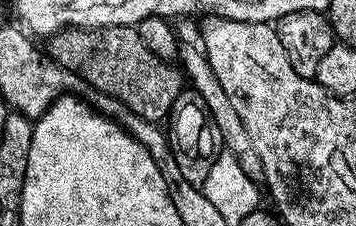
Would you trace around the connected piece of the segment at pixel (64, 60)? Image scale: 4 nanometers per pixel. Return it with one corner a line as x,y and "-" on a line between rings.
110,25
107,28
67,28
52,34
48,56
63,69
77,74
94,92
115,98
135,115
158,124
166,120
177,95
184,92
185,77
172,62
160,59
142,42
136,26

